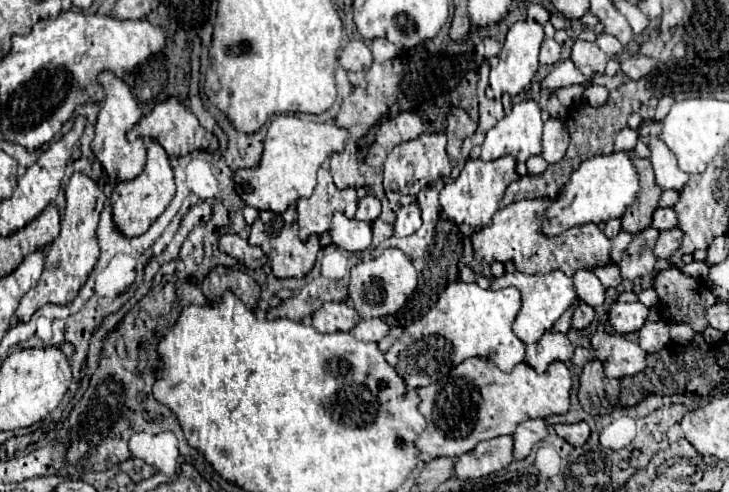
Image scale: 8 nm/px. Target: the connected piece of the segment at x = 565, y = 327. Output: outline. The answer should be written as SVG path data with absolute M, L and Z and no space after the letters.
M576 296L574 298L574 302L572 302L572 306L558 318L558 322L552 326L552 330L556 330L556 332L562 332L562 334L566 334L568 330L570 330L570 320L572 320L572 314L576 312L576 308L580 306L580 298Z

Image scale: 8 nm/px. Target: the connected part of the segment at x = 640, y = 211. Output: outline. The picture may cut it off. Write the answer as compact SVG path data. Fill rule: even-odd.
M632 158L638 178L640 178L640 194L634 204L622 216L622 230L630 234L638 234L650 226L652 214L660 202L662 190L654 184L654 170L648 158Z

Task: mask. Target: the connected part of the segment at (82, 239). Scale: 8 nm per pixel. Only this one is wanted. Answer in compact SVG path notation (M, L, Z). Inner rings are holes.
M74 172L68 186L66 186L66 214L62 218L60 236L52 242L50 252L46 256L44 272L38 280L38 286L28 290L16 310L16 316L20 320L30 320L30 316L44 304L70 304L74 296L78 294L80 286L86 282L90 272L94 270L98 258L100 258L100 246L96 240L96 228L100 220L100 212L104 208L106 196L104 190L84 172Z

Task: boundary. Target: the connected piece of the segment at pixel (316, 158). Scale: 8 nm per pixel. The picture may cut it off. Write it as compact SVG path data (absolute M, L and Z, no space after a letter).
M278 114L268 126L260 164L254 168L236 170L234 188L246 206L282 214L298 198L312 194L318 168L330 154L342 152L346 138L348 132L332 122L308 122L294 114Z

